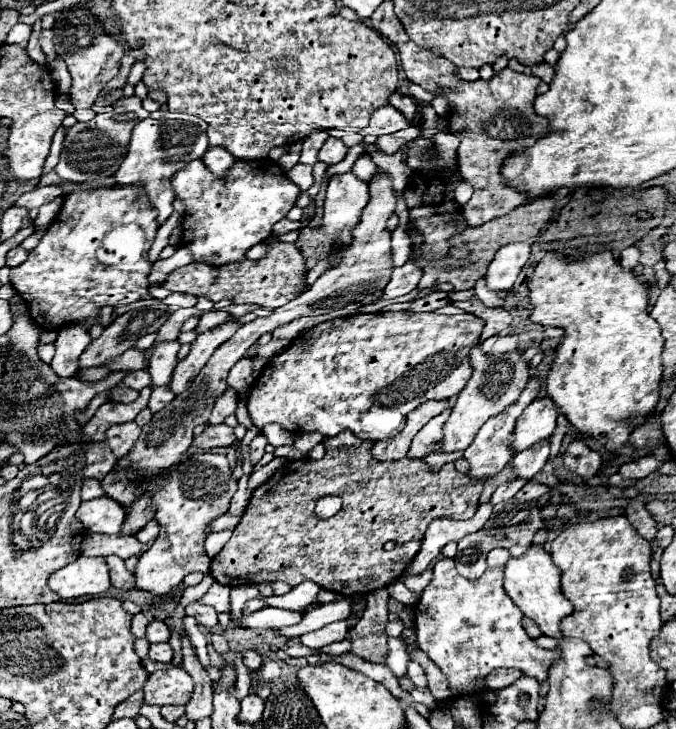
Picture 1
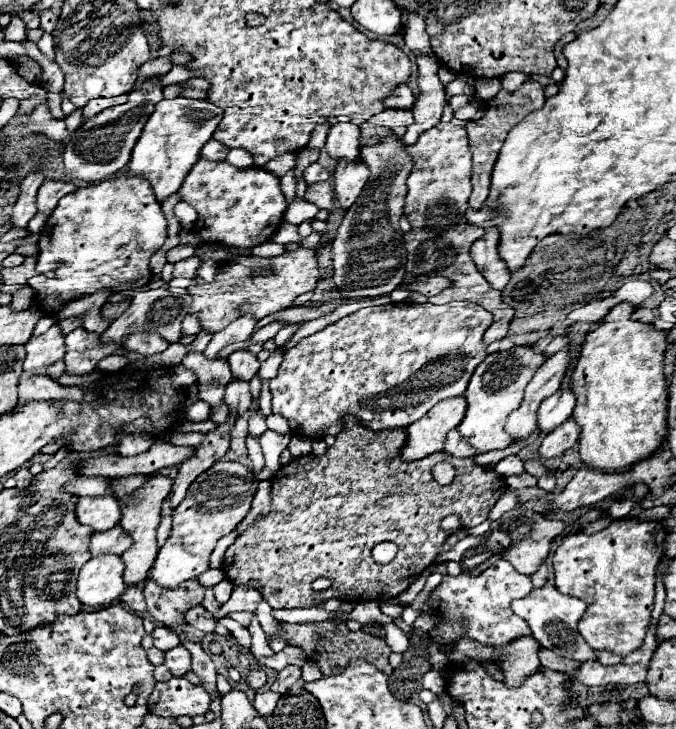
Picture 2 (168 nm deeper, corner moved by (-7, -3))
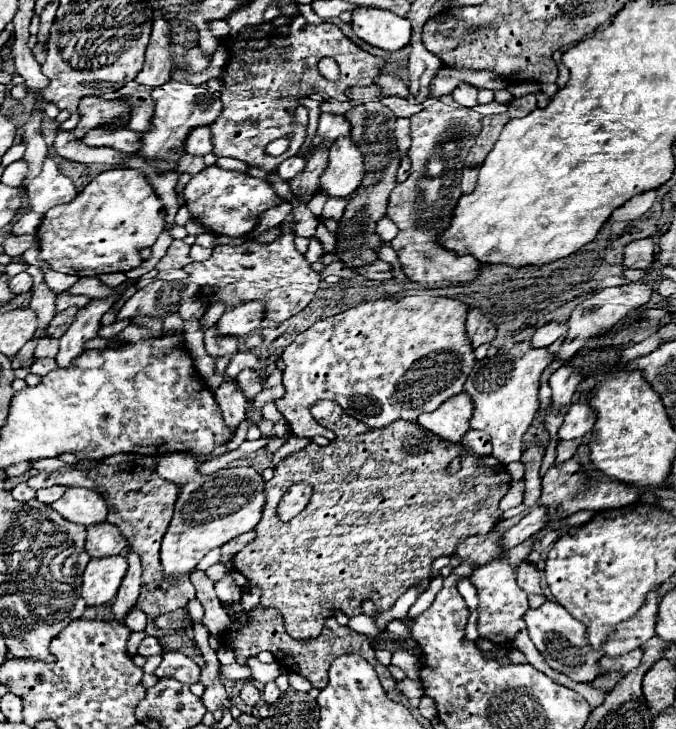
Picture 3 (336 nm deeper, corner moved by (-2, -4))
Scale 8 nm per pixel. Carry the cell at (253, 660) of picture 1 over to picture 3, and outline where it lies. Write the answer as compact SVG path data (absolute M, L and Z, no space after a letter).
M244 685L242 691L240 691L240 697L246 705L258 705L260 703L260 691L254 687L254 685Z

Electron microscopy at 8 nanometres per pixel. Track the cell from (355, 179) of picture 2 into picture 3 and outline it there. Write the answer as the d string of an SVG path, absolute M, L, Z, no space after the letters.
M338 137L330 147L330 163L320 177L320 189L332 197L352 195L364 177L364 159L350 137Z

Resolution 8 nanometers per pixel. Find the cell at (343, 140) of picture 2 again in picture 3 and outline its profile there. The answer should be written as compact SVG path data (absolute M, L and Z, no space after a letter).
M320 113L320 117L318 117L318 135L324 141L334 141L336 137L350 135L350 123L344 115Z

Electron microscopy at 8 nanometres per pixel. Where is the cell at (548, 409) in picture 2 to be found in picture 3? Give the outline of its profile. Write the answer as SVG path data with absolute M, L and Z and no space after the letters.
M564 365L558 371L552 373L548 385L552 387L552 409L562 409L572 403L572 397L576 393L578 383L586 377L582 369L576 369L572 365Z

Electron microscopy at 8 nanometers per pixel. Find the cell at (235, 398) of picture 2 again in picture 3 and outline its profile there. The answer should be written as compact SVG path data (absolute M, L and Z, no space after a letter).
M244 369L238 375L238 387L244 391L246 397L254 397L262 391L262 379L260 373L254 369Z

